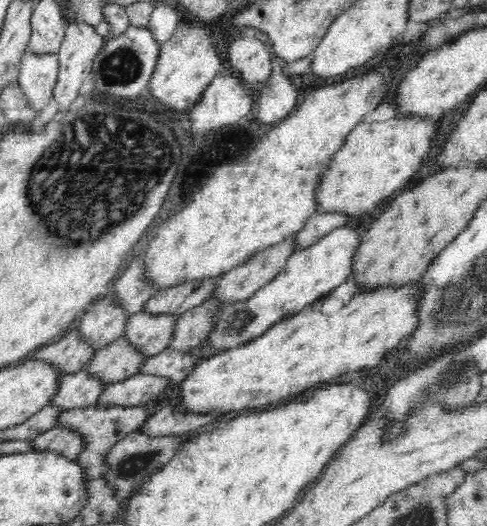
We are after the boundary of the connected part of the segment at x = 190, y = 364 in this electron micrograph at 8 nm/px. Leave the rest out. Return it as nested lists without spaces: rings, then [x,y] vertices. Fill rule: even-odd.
[[[168,347],[161,353],[154,355],[144,365],[143,373],[158,376],[168,376],[174,380],[174,384],[183,382],[188,375],[194,373],[194,369],[203,361],[194,351],[178,350]]]

